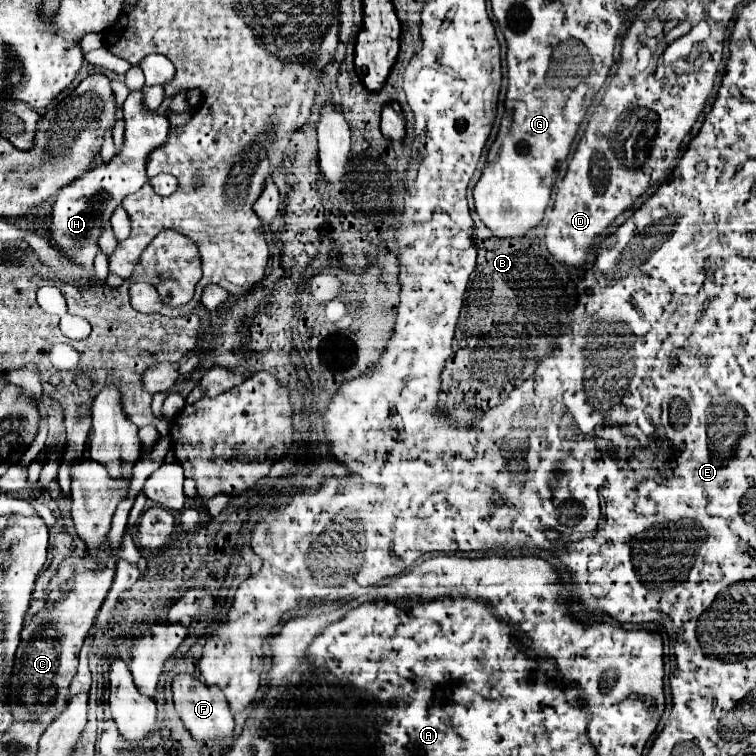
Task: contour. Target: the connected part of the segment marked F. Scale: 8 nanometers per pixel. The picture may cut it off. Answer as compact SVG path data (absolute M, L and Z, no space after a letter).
M177 674L173 678L173 702L195 740L209 742L217 738L229 738L233 734L233 714L229 712L227 700L217 686L207 686L201 678L191 674Z

